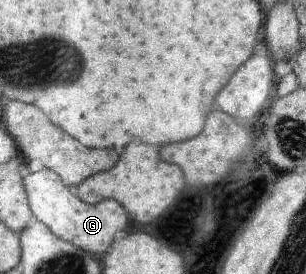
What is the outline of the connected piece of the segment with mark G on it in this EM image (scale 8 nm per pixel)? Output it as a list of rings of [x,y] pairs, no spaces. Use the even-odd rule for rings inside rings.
[[[43,168],[36,173],[25,171],[23,182],[34,217],[49,226],[60,238],[79,246],[79,249],[87,250],[87,253],[94,253],[96,256],[105,253],[113,243],[115,233],[127,227],[128,211],[125,211],[117,200],[110,199],[98,204],[88,204],[52,169]]]

